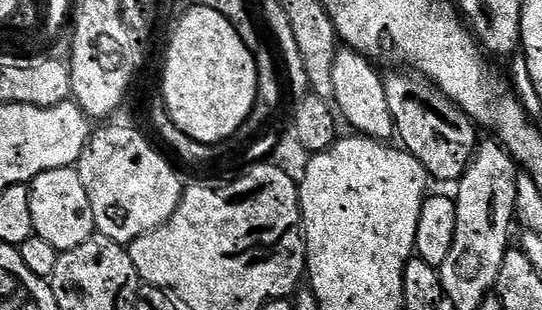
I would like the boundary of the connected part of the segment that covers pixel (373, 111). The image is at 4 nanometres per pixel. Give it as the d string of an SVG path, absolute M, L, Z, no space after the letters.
M347 46L341 47L333 62L332 100L343 123L345 120L352 127L349 129L353 133L369 136L371 140L388 142L396 136L396 127L394 118L390 118L390 106L386 103L384 76L376 73L376 68L372 64L375 63L361 52L356 52Z

